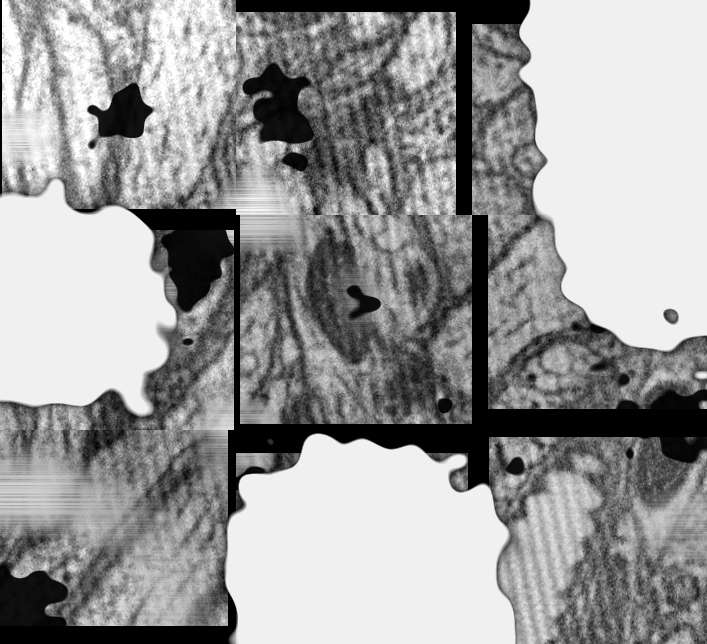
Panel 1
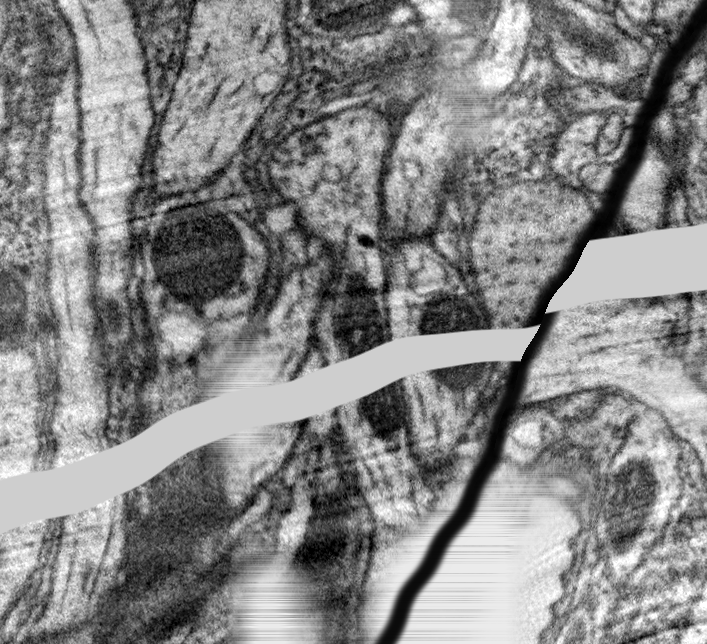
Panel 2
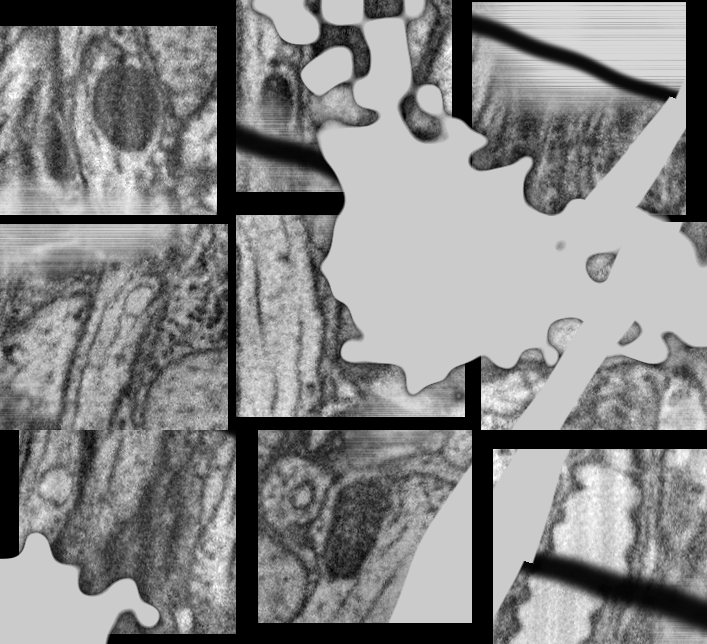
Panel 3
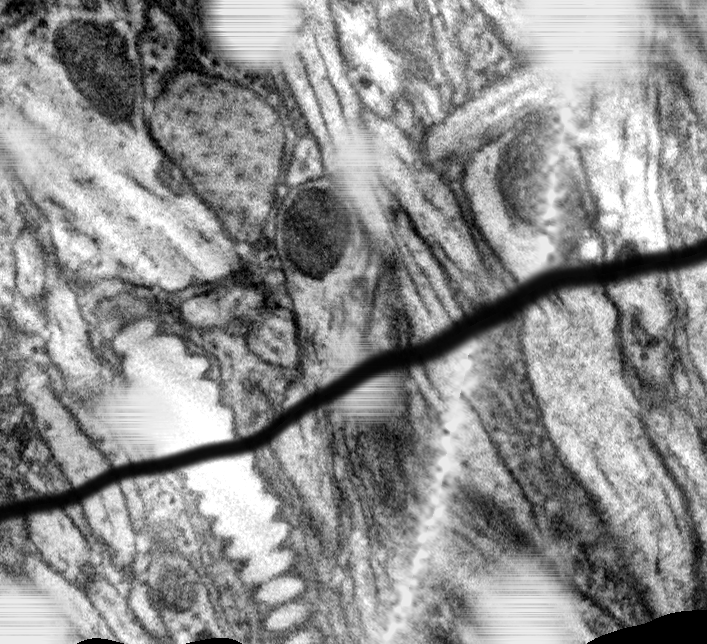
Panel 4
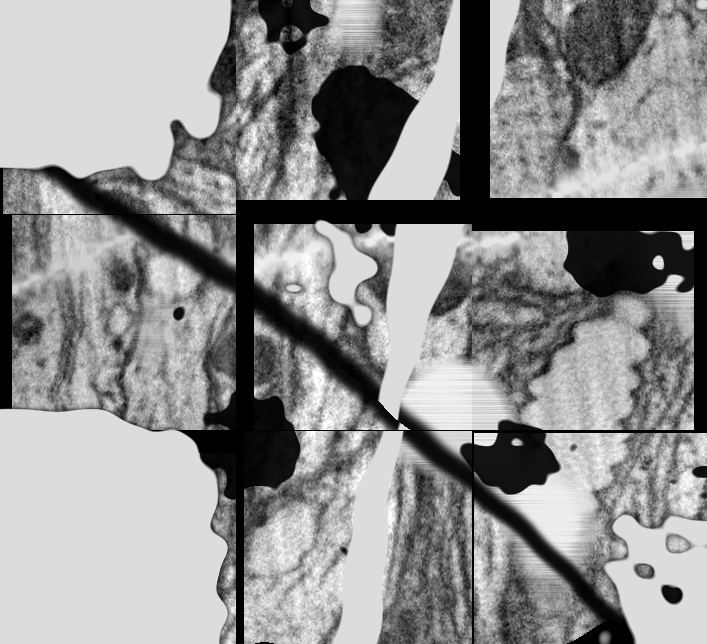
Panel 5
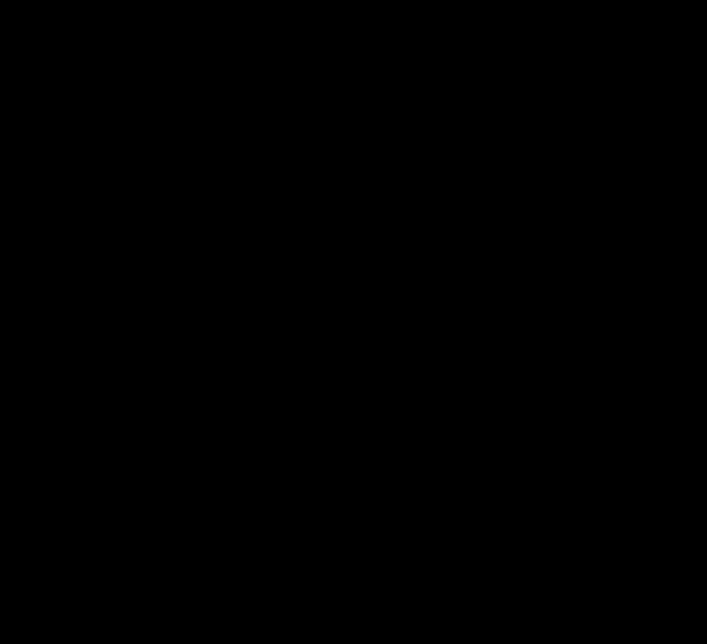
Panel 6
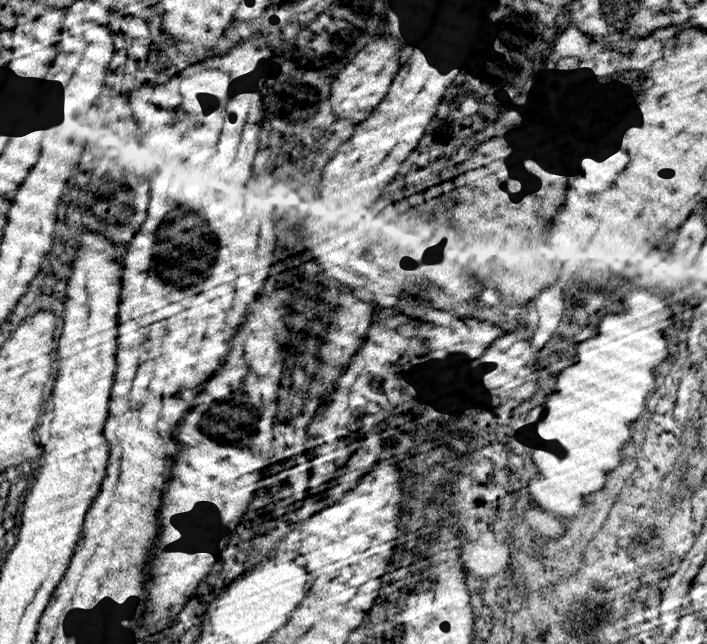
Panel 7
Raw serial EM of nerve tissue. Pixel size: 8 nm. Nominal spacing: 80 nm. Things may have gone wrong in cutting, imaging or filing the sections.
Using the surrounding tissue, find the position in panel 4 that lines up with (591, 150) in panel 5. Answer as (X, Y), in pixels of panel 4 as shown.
(140, 173)

